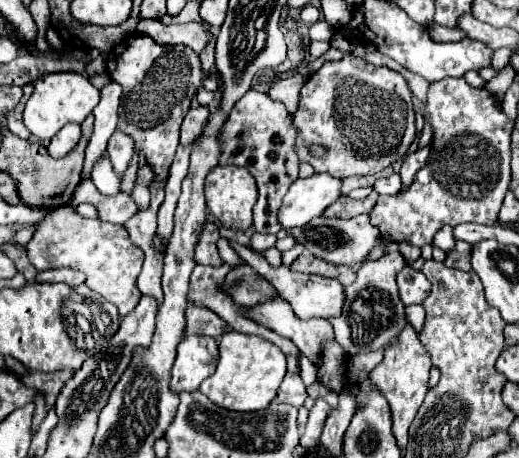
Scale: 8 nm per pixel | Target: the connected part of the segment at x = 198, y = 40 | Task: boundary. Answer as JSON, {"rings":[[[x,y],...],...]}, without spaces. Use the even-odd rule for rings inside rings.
{"rings":[[[141,19],[137,33],[151,35],[161,45],[185,45],[197,55],[211,43],[213,27],[205,21],[191,21],[179,25],[161,25],[157,19]]]}

